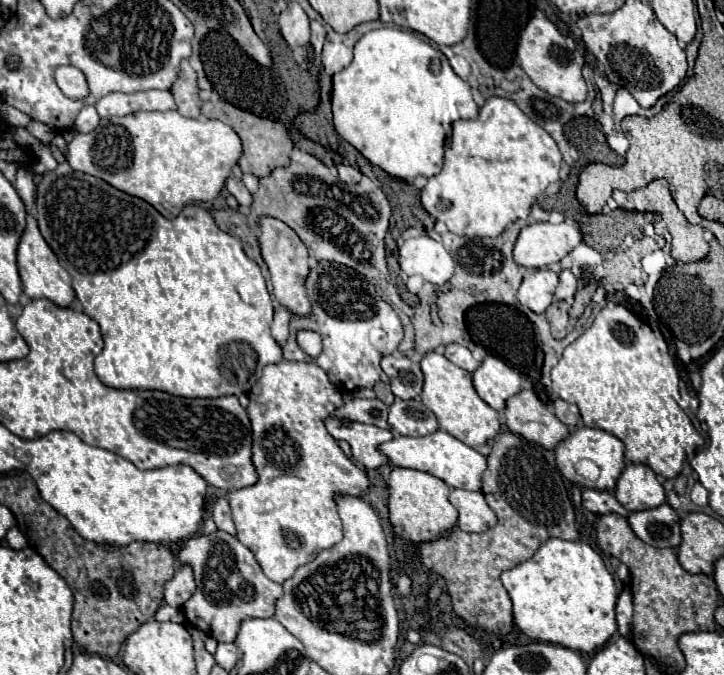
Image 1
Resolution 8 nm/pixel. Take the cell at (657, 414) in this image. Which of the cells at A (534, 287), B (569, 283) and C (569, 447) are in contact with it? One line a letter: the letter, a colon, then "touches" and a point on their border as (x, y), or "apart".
A: touches (545, 309)
B: touches (561, 299)
C: touches (611, 434)

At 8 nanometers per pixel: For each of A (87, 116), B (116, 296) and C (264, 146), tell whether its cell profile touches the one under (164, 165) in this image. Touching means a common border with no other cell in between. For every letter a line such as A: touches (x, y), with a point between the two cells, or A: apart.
A: touches (91, 131)
B: touches (129, 194)
C: touches (231, 128)

